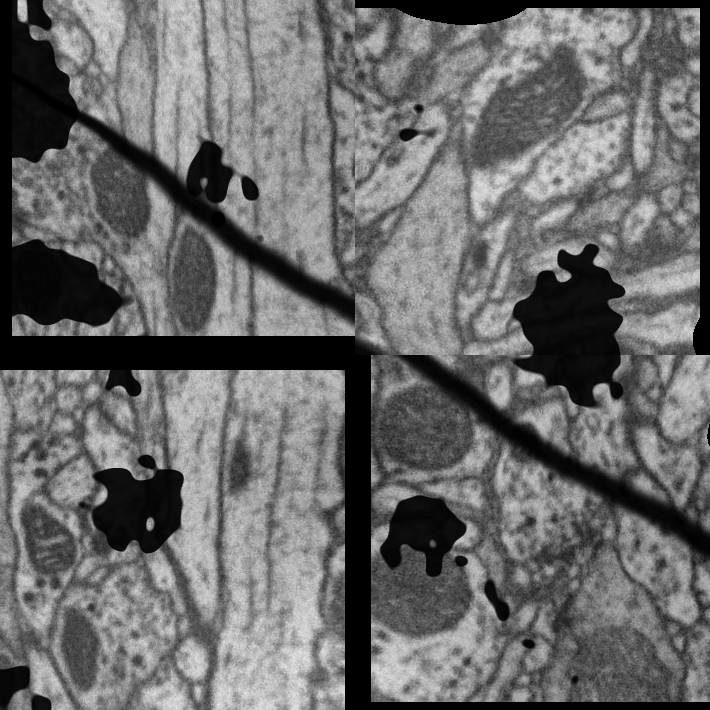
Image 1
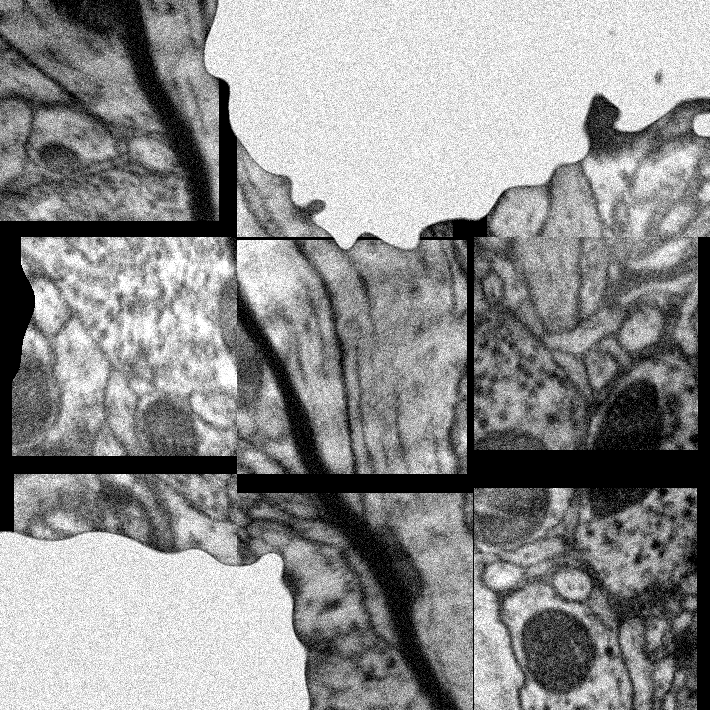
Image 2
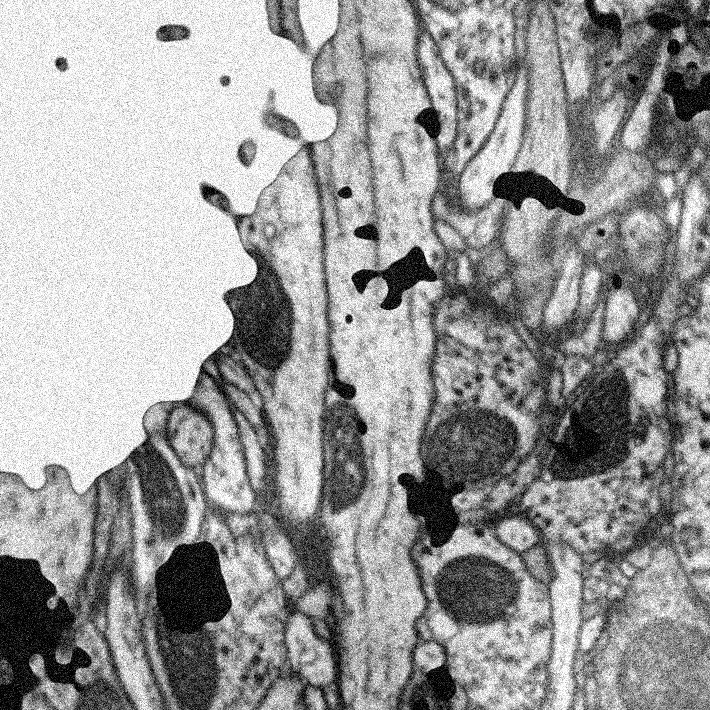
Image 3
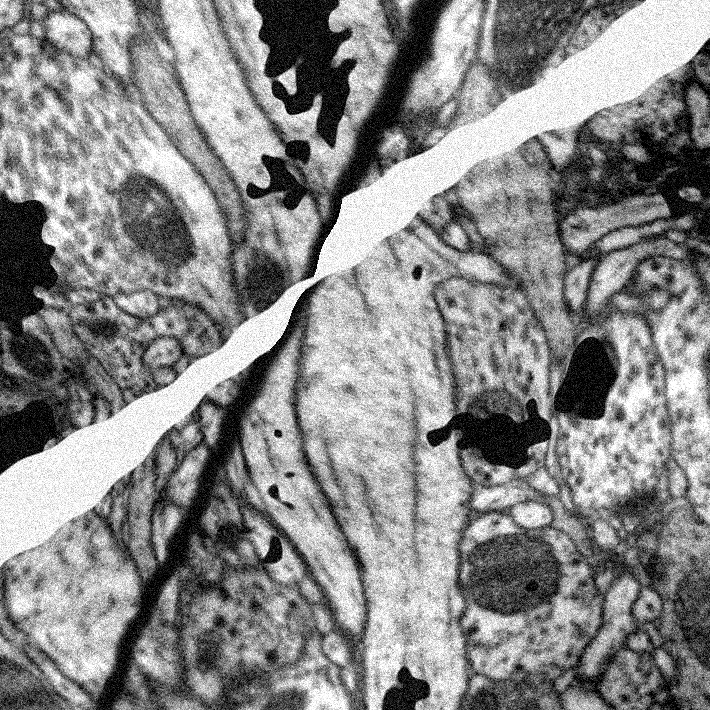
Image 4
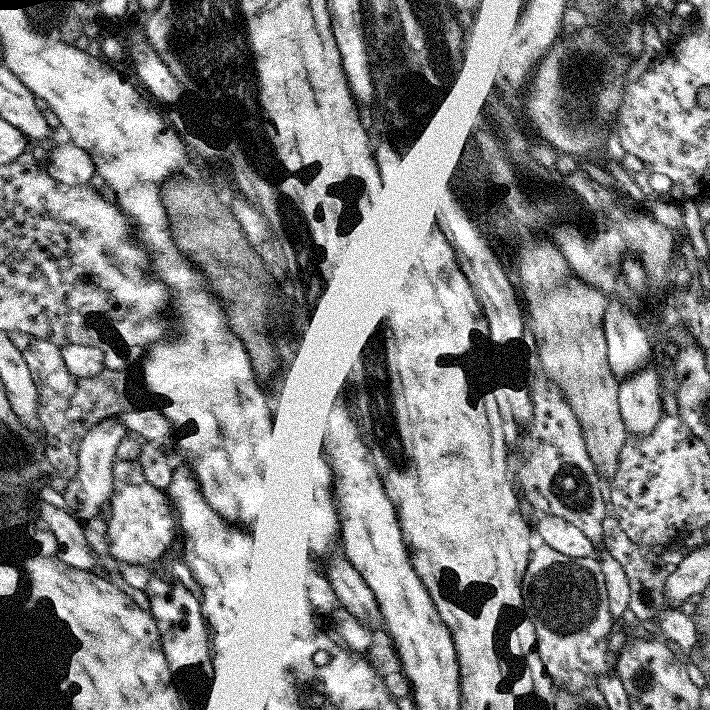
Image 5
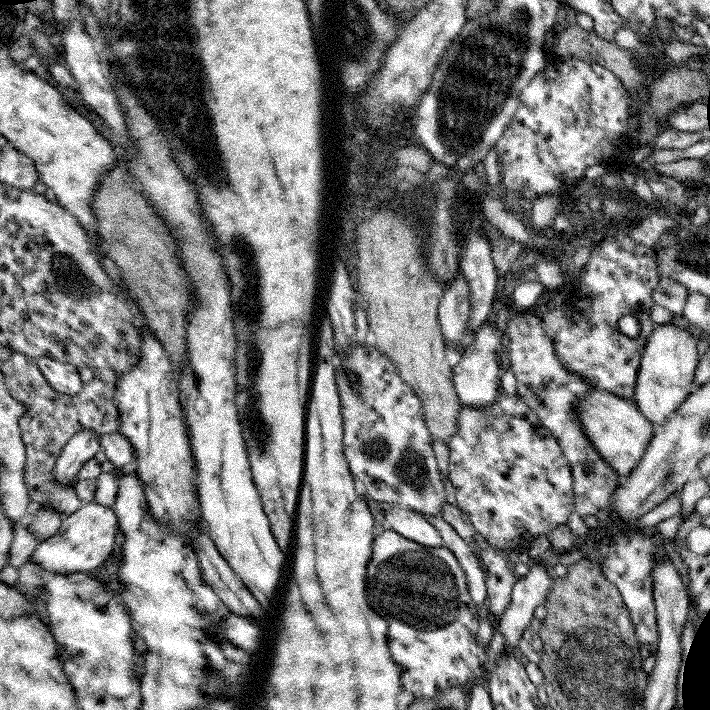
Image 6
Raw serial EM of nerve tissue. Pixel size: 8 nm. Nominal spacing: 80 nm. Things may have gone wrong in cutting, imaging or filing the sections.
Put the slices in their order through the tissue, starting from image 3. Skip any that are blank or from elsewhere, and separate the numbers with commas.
3, 2, 1, 4, 6, 5

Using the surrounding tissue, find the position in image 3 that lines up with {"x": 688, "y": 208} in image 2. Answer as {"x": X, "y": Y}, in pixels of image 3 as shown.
{"x": 642, "y": 127}

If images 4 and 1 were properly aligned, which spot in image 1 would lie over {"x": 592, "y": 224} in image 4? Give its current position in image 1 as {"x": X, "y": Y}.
{"x": 494, "y": 318}

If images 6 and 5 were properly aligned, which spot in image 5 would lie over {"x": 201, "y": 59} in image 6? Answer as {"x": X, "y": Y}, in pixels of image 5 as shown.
{"x": 249, "y": 50}

